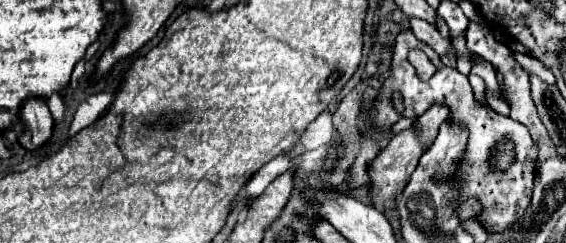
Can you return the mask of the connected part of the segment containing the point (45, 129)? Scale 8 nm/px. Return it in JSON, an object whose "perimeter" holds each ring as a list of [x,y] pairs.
{"perimeter":[[[41,97],[25,99],[25,103],[19,109],[19,121],[21,121],[19,143],[25,149],[35,149],[49,141],[53,131],[53,117],[49,113],[45,99]]]}

